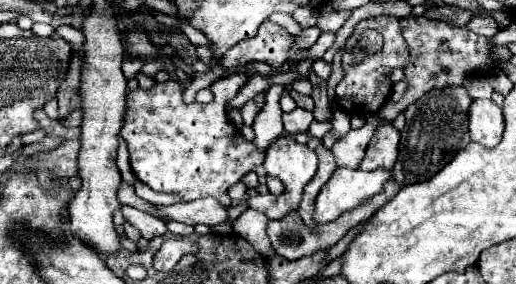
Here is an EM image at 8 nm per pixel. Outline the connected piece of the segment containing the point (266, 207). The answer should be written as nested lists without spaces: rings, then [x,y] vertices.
[[[290,133],[280,135],[266,151],[266,159],[264,159],[264,169],[268,175],[278,177],[284,183],[284,193],[282,195],[256,195],[256,197],[248,197],[248,205],[262,211],[268,219],[282,219],[284,215],[298,211],[300,201],[302,201],[302,189],[304,185],[316,175],[318,169],[318,157],[312,149],[308,149],[306,145],[300,145],[292,139]]]

